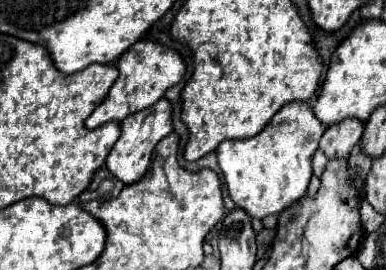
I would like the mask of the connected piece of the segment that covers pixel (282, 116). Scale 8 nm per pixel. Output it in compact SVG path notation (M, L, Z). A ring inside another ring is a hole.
M287 103L285 107L279 109L277 115L273 115L273 119L265 125L265 129L259 135L255 135L251 139L223 141L217 147L217 159L219 159L223 177L225 177L225 185L229 189L231 199L235 201L235 205L245 209L251 217L263 219L267 215L281 213L283 209L287 209L289 205L293 205L295 201L305 197L309 179L313 175L311 157L319 149L319 139L323 133L325 133L325 127L321 125L321 121L317 121L313 109L307 103Z

